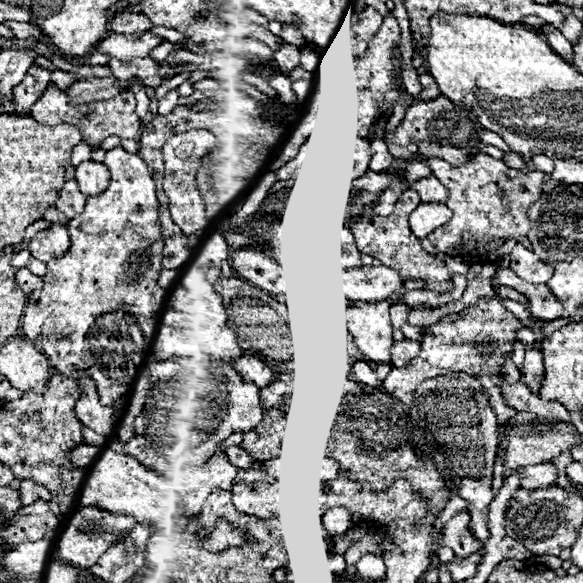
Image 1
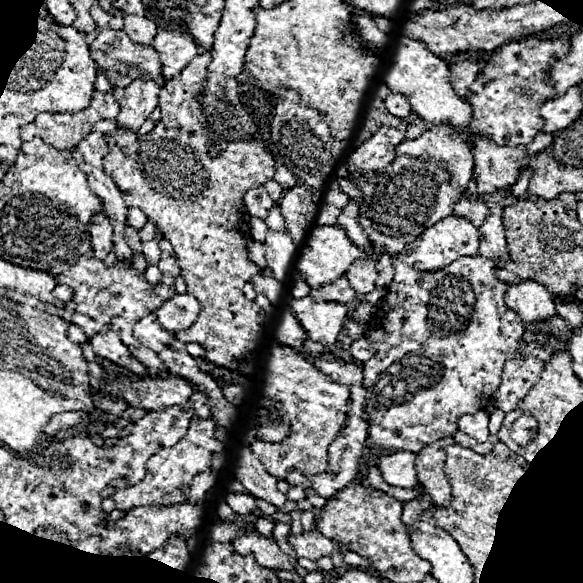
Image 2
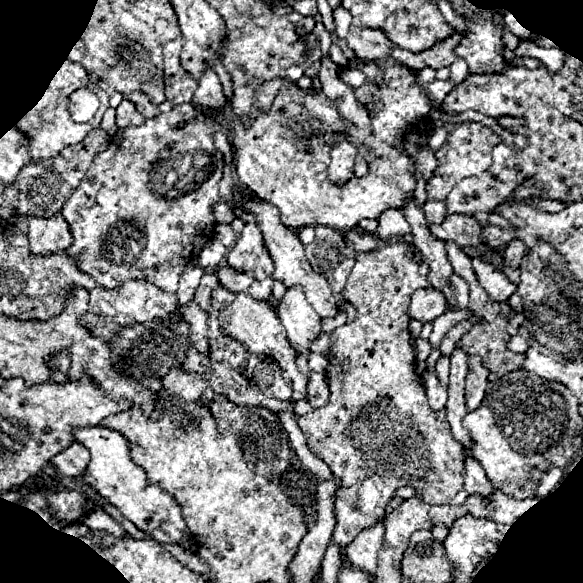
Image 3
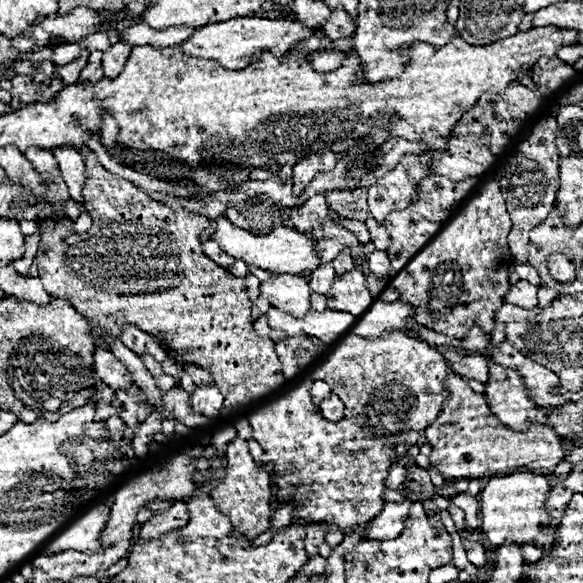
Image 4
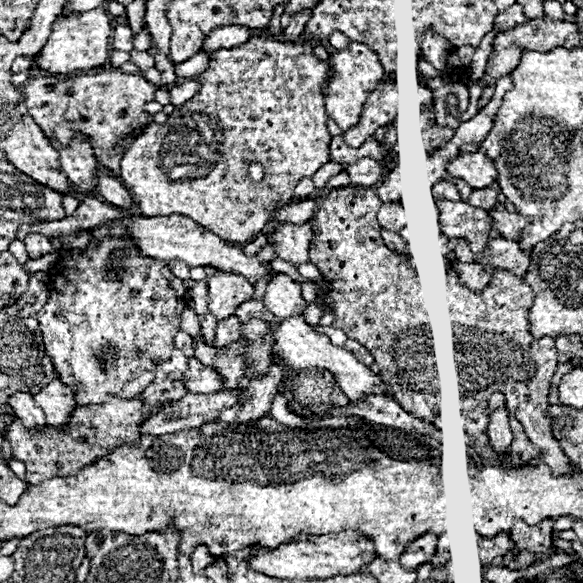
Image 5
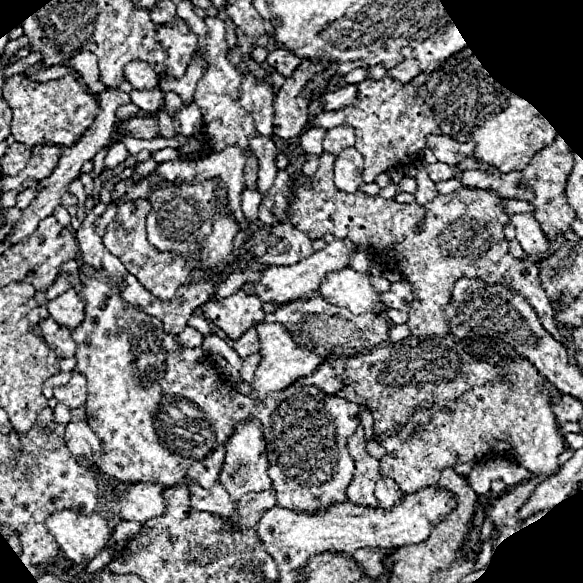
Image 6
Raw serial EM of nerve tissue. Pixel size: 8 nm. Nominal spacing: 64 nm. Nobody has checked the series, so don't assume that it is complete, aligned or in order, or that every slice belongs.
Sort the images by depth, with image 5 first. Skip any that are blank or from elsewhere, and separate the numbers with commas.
5, 4, 3, 2, 6, 1

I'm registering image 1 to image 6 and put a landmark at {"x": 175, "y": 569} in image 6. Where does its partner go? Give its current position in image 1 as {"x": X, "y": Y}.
{"x": 25, "y": 455}

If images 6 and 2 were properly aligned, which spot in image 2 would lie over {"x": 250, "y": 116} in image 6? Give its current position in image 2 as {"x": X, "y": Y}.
{"x": 185, "y": 425}

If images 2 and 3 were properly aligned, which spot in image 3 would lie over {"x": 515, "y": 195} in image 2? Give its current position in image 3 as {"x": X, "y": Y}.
{"x": 41, "y": 332}

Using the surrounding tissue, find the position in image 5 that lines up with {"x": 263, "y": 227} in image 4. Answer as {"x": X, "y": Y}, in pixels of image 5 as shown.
{"x": 308, "y": 372}

